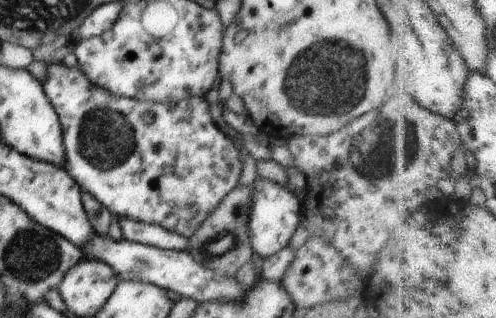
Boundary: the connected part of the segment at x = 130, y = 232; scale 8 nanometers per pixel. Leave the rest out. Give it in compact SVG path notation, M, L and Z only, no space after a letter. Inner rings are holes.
M116 217L119 220L123 236L129 241L152 245L161 249L186 251L189 239L175 232L167 231L157 224L144 224L127 218Z

